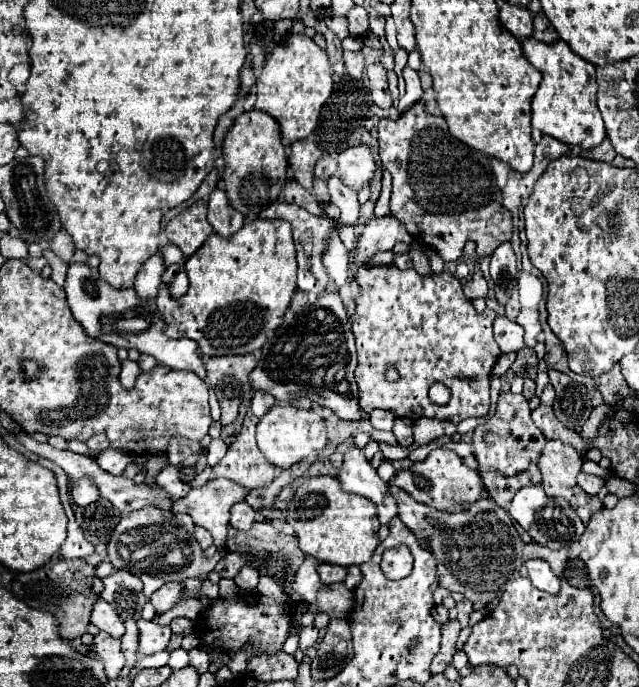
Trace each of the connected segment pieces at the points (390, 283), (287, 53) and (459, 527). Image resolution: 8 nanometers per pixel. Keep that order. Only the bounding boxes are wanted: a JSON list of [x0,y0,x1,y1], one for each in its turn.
[[352,265,500,423],[256,33,334,141],[388,485,568,609]]

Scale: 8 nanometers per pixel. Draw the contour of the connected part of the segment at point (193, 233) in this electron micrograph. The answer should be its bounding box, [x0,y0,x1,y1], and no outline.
[166,201,212,257]

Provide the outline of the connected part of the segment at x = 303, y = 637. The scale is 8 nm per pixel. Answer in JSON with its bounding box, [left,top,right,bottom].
[300,625,318,649]

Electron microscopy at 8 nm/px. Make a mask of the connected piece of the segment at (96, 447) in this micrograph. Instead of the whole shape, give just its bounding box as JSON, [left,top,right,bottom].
[86,435,110,453]

